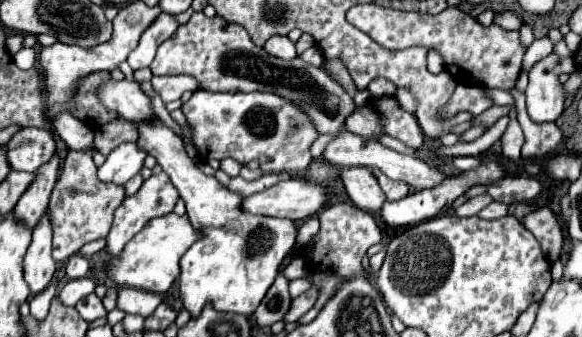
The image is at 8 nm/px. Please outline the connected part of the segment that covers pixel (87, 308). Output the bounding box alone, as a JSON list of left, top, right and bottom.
[76,293,106,321]

